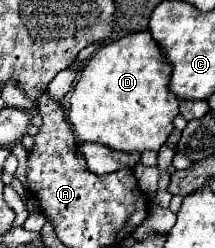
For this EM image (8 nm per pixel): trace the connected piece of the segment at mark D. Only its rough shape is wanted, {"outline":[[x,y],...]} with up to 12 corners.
{"outline":[[148,31],[102,45],[70,95],[80,141],[158,151],[170,65]]}

